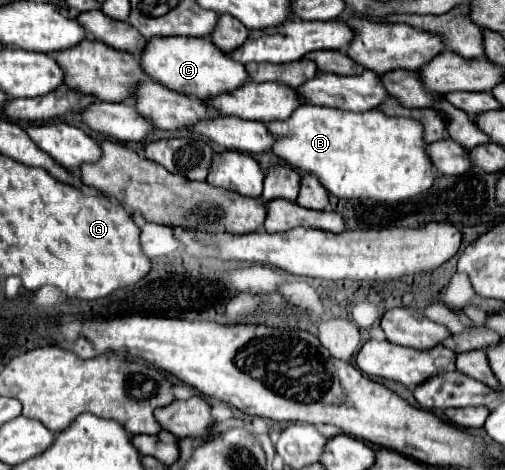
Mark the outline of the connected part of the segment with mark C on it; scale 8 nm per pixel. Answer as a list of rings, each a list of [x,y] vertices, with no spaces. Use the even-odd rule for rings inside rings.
[[[152,37],[146,41],[146,47],[138,55],[142,71],[156,83],[198,99],[208,99],[218,93],[232,91],[246,83],[244,65],[232,61],[226,53],[218,51],[208,37]]]

